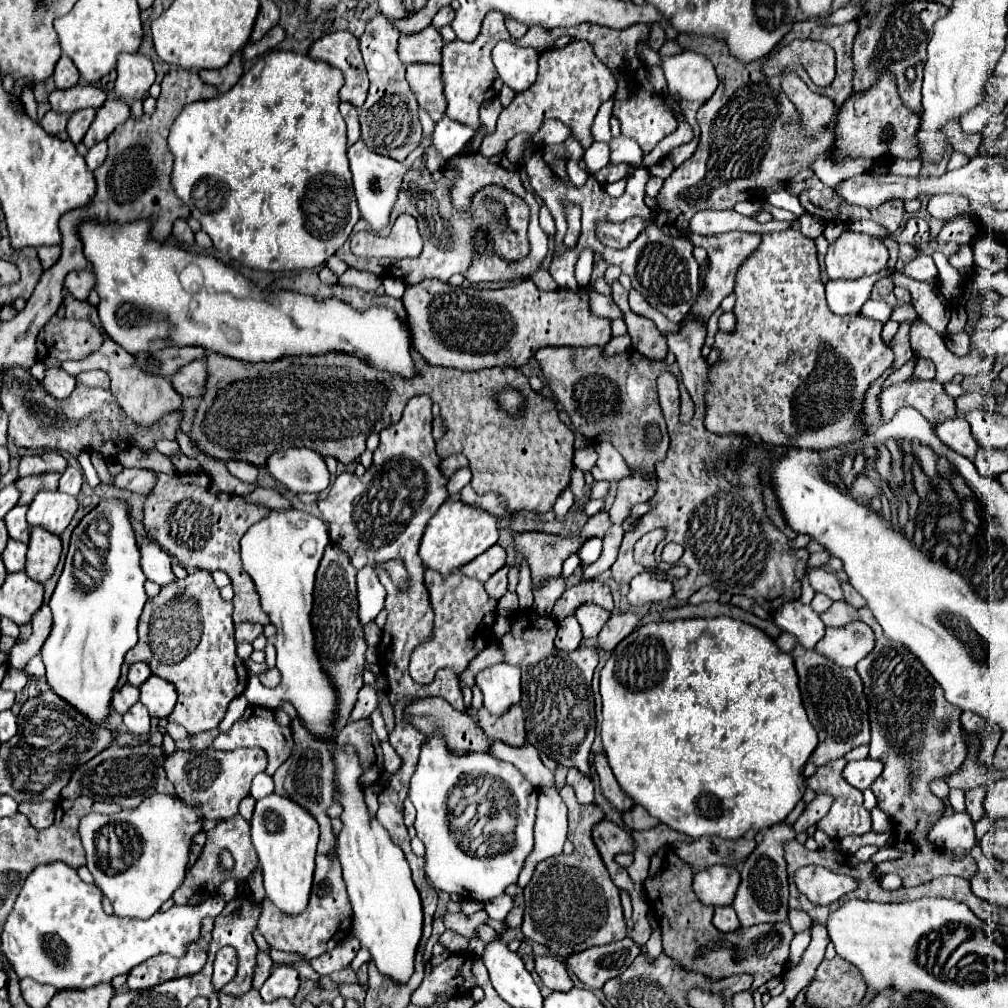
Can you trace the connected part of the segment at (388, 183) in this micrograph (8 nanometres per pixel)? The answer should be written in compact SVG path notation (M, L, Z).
M364 141L354 143L352 149L348 149L348 161L350 161L350 171L352 171L352 185L356 191L356 199L358 199L358 207L360 207L360 215L362 219L368 221L368 225L372 227L372 231L380 231L388 225L390 221L390 211L396 203L402 179L406 175L406 171L410 169L410 163L420 157L416 153L412 153L406 161L394 161L388 159L384 155L378 155L374 151L370 151Z

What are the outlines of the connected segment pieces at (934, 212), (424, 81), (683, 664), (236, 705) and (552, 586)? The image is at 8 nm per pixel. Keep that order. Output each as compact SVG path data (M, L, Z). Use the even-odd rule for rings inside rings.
M942 195L942 197L932 197L928 203L928 213L936 219L952 219L968 211L970 203L966 197L958 195Z
M424 63L408 65L406 79L418 99L418 105L432 117L432 121L440 121L446 111L440 65L424 65Z
M714 617L714 619L678 619L678 621L652 621L638 629L634 629L628 637L624 637L612 655L608 657L604 669L600 671L600 695L602 695L602 743L608 763L626 795L630 795L638 805L644 805L650 815L670 825L672 829L686 833L688 837L704 837L716 835L722 839L738 839L748 829L766 829L774 823L786 819L786 815L796 807L806 791L804 765L810 759L812 751L818 745L818 735L810 725L800 689L798 675L788 653L782 653L774 639L770 639L758 627L752 627L744 621L732 617Z
M240 695L240 697L236 697L232 703L230 703L230 707L228 707L228 711L226 711L226 717L224 717L224 721L220 723L220 731L228 731L230 727L232 727L232 723L244 713L244 709L248 707L248 699L244 697L244 695Z
M552 579L552 581L548 581L540 591L534 593L534 609L540 615L550 615L554 603L562 595L562 591L564 591L564 579Z

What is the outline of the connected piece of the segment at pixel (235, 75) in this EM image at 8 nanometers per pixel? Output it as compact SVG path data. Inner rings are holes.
M236 53L232 55L232 59L228 61L228 65L224 65L222 69L202 69L198 71L200 73L200 79L204 83L210 83L214 85L220 93L228 91L242 75L242 55Z

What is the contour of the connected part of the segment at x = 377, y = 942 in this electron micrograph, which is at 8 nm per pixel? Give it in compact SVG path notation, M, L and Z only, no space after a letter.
M332 747L334 753L334 765L336 765L336 785L342 789L342 831L338 835L338 857L342 863L342 873L344 873L344 881L346 881L346 889L348 889L348 899L352 903L352 931L354 937L360 941L360 947L366 947L370 951L372 961L376 963L378 971L392 979L394 983L404 985L410 975L414 973L414 959L416 959L416 951L422 939L422 903L420 903L420 895L418 889L412 883L410 877L410 867L404 859L404 853L400 851L398 845L394 845L388 837L388 833L384 831L384 827L378 825L378 821L374 819L374 825L370 821L370 815L366 811L366 803L364 803L364 793L358 787L358 777L362 775L360 771L360 763L356 753L352 751L352 747L344 747L338 749Z

